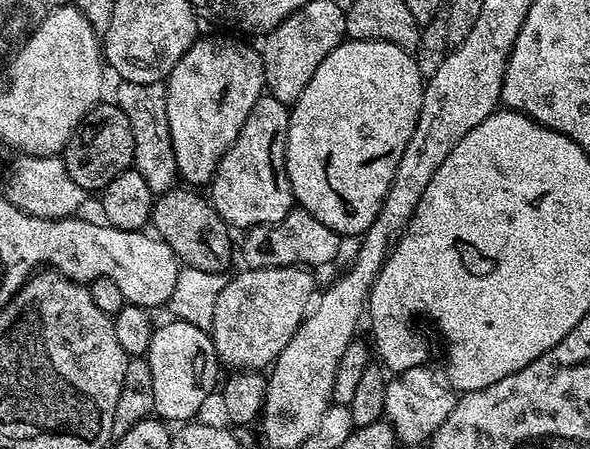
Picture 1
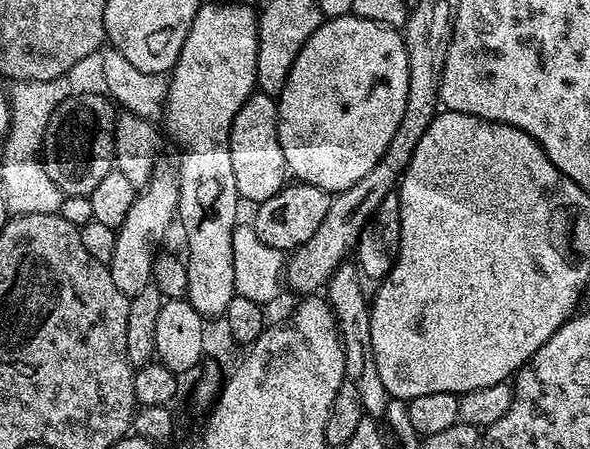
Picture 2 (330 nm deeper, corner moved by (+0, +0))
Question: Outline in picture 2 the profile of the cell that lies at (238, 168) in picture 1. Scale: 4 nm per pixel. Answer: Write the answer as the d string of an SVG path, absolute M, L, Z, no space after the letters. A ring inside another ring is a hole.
M253 92L234 118L230 130L230 166L234 166L234 182L244 202L274 198L286 183L286 165L280 145L280 109L277 101L265 92Z

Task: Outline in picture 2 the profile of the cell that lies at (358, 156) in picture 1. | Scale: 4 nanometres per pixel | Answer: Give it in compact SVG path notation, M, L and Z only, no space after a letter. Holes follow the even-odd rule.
M351 14L325 19L294 58L286 86L278 97L280 145L287 171L291 175L293 172L299 183L318 186L330 194L344 192L366 178L386 154L398 122L406 119L407 89L408 55L404 37L397 29Z

